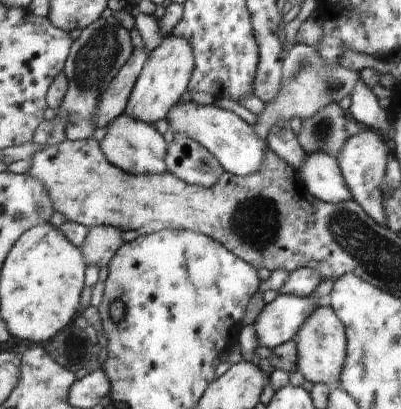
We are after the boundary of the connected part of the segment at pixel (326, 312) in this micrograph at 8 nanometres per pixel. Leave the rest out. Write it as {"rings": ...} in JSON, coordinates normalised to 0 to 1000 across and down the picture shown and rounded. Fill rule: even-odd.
{"rings":[[[815,743],[793,756],[766,780],[736,829],[741,839],[741,907],[781,939],[815,941],[820,954],[848,946],[858,890],[868,878],[868,824],[858,790]]]}

